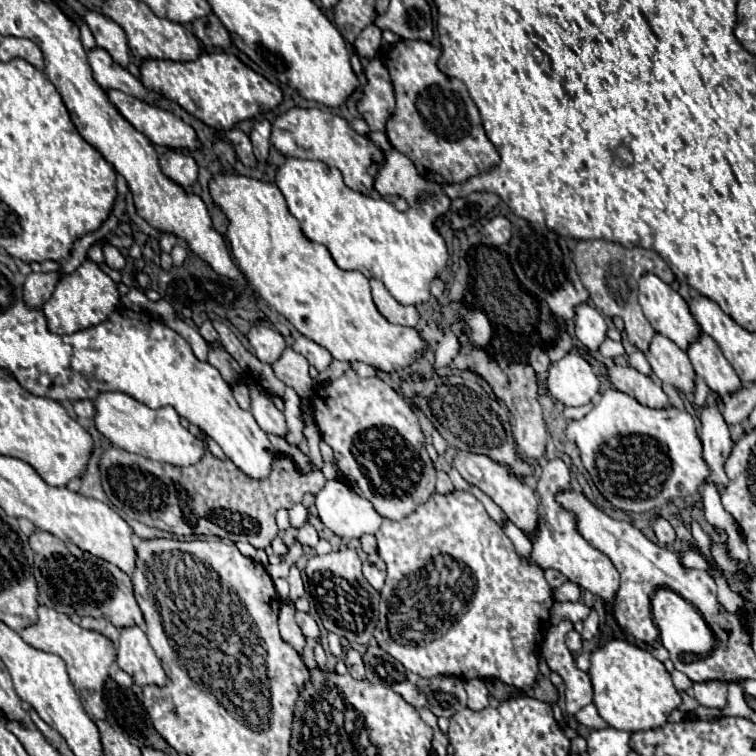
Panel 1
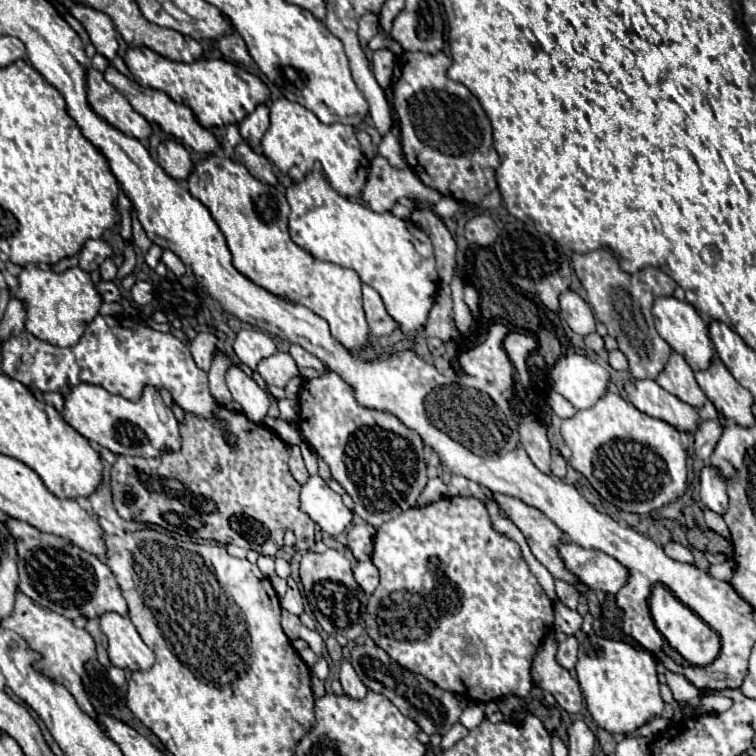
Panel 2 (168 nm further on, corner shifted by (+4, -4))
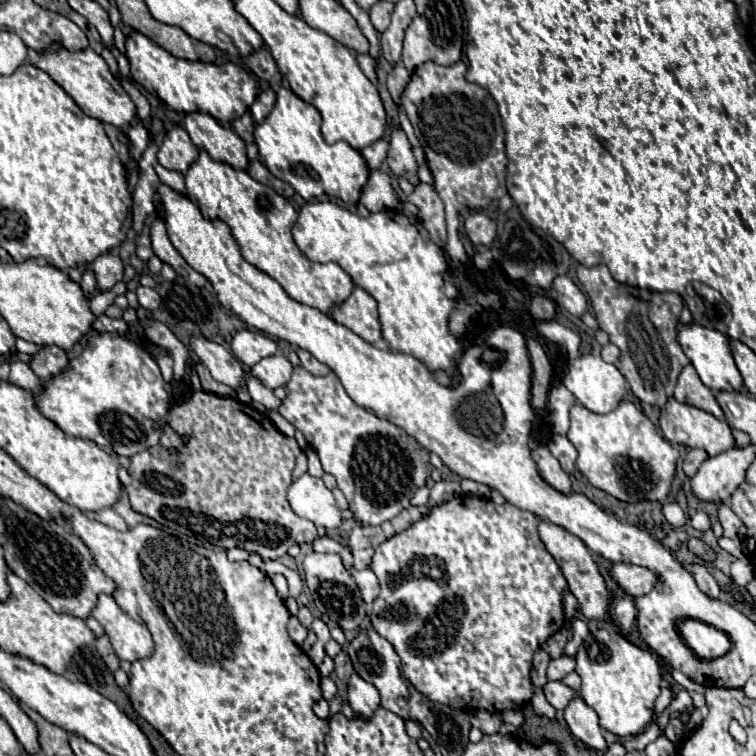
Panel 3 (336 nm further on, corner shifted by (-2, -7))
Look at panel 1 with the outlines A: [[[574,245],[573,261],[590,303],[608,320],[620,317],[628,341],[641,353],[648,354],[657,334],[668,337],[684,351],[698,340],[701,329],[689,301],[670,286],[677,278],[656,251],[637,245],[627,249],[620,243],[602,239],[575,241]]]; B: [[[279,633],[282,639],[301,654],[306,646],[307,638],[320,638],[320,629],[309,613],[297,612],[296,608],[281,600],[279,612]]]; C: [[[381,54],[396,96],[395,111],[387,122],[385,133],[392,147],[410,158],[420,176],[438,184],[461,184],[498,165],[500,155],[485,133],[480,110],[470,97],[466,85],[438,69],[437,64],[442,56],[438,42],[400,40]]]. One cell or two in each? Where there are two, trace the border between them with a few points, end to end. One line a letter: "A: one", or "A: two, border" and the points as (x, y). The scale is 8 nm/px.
A: two, border (669, 284), (656, 274), (649, 272), (638, 281), (638, 301), (641, 311), (657, 333)
B: two, border (297, 612), (294, 615), (295, 622), (307, 637)
C: one

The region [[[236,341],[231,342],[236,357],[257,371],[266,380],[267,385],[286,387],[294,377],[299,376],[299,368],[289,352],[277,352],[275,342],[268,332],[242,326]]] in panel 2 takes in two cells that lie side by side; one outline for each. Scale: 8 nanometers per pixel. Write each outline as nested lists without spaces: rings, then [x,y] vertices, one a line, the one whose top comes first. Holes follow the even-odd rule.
[[[248,326],[242,327],[246,329],[242,329],[236,335],[236,341],[234,343],[231,342],[231,345],[241,363],[256,371],[258,363],[274,355],[277,352],[277,348],[271,338],[271,334],[268,334],[268,332]]]
[[[276,352],[258,363],[256,371],[266,380],[267,385],[286,387],[294,377],[299,376],[299,368],[289,352]]]

